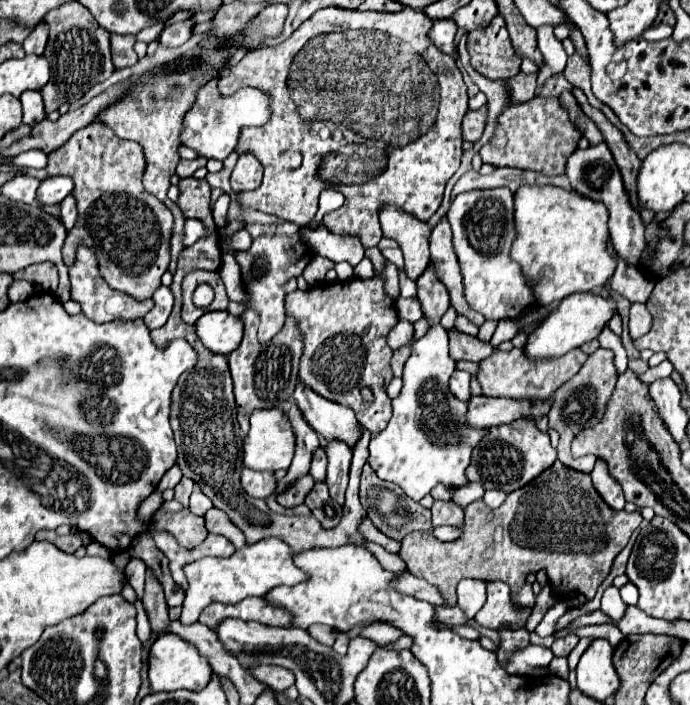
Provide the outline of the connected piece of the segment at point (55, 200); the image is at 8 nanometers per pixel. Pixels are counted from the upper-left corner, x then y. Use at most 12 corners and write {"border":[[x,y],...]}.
{"border":[[55,176],[41,182],[39,204],[61,204],[73,190],[73,180]]}

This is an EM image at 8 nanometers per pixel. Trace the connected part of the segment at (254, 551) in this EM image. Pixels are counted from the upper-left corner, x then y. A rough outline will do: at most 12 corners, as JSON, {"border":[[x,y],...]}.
{"border":[[281,538],[185,566],[181,624],[309,576]]}

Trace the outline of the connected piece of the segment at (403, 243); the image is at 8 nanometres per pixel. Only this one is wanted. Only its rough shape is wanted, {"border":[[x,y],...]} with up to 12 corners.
{"border":[[395,206],[379,210],[383,236],[399,242],[407,278],[429,266],[431,228]]}

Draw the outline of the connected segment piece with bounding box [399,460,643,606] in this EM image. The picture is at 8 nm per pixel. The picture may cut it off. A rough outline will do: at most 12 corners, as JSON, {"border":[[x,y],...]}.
{"border":[[557,460],[459,540],[399,556],[449,606],[463,578],[517,590],[547,572],[591,600],[643,518]]}

